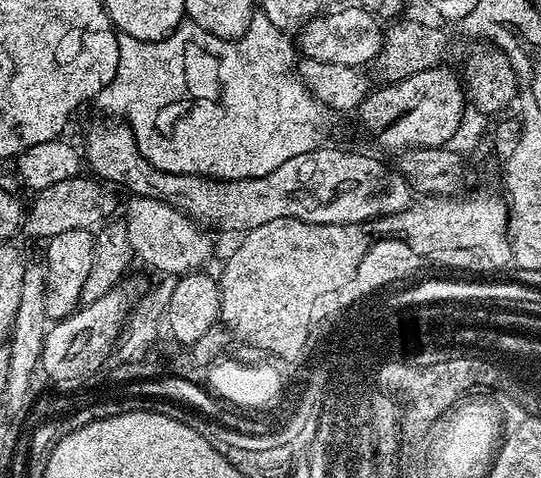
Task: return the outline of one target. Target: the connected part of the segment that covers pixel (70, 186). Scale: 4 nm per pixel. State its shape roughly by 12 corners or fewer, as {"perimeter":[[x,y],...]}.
{"perimeter":[[81,173],[37,190],[22,227],[47,241],[92,231],[118,199]]}

